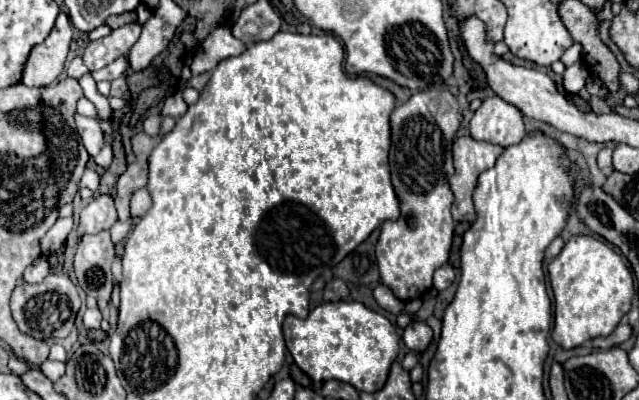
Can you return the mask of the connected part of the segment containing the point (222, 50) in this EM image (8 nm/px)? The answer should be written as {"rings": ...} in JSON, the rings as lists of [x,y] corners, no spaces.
{"rings":[[[226,25],[216,27],[216,31],[212,31],[208,35],[208,39],[198,43],[192,65],[190,65],[192,75],[200,75],[204,71],[214,71],[222,59],[240,55],[244,49],[246,49],[244,43],[232,35],[230,27],[226,27]]]}

